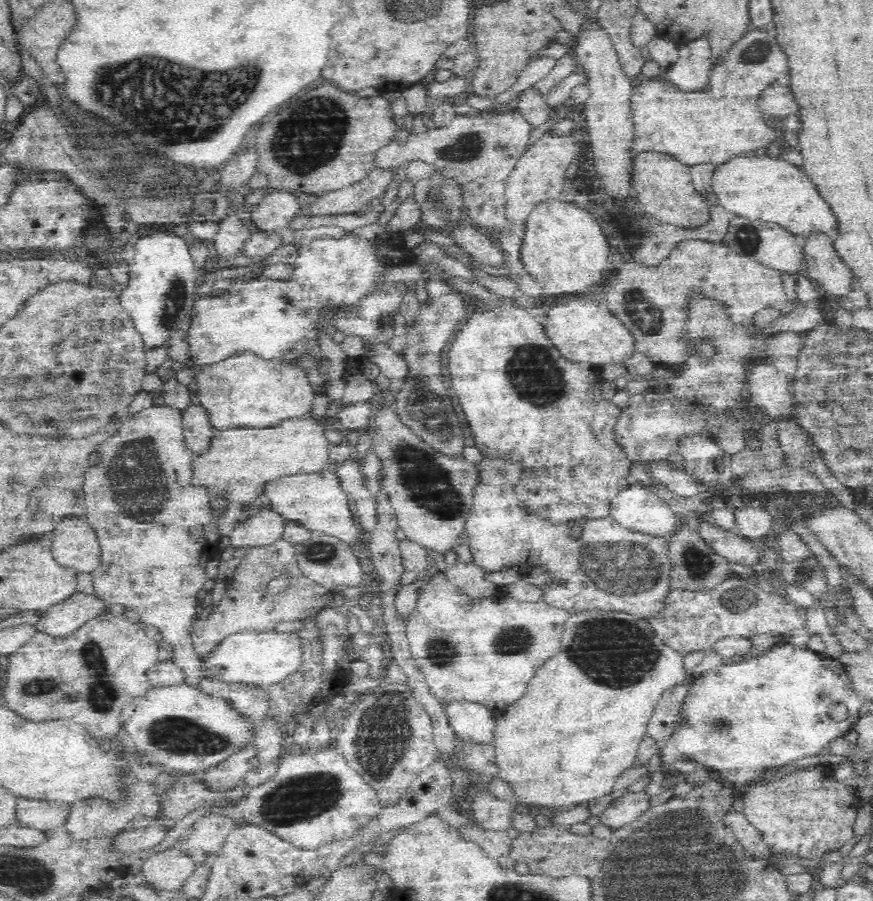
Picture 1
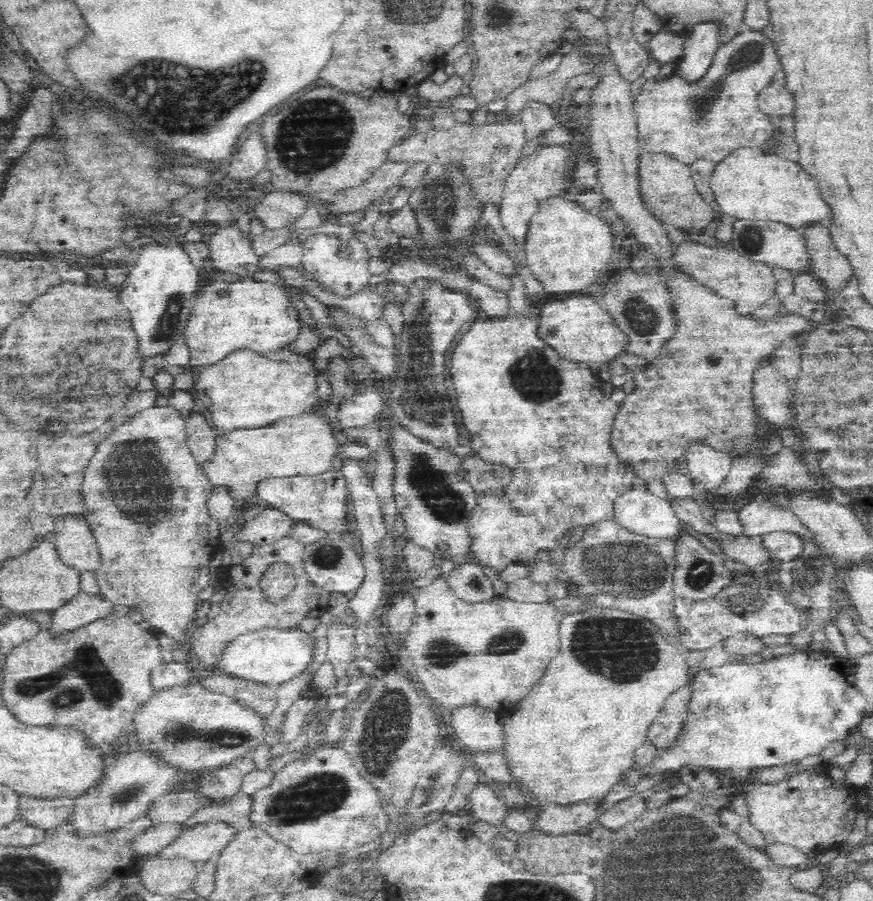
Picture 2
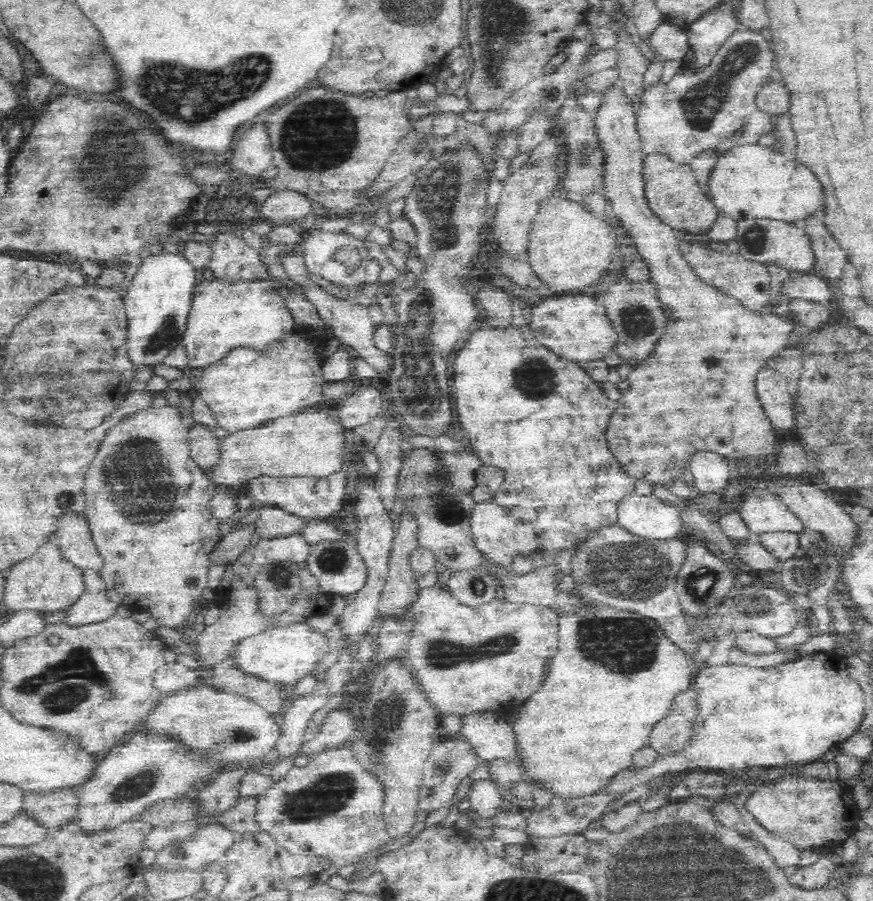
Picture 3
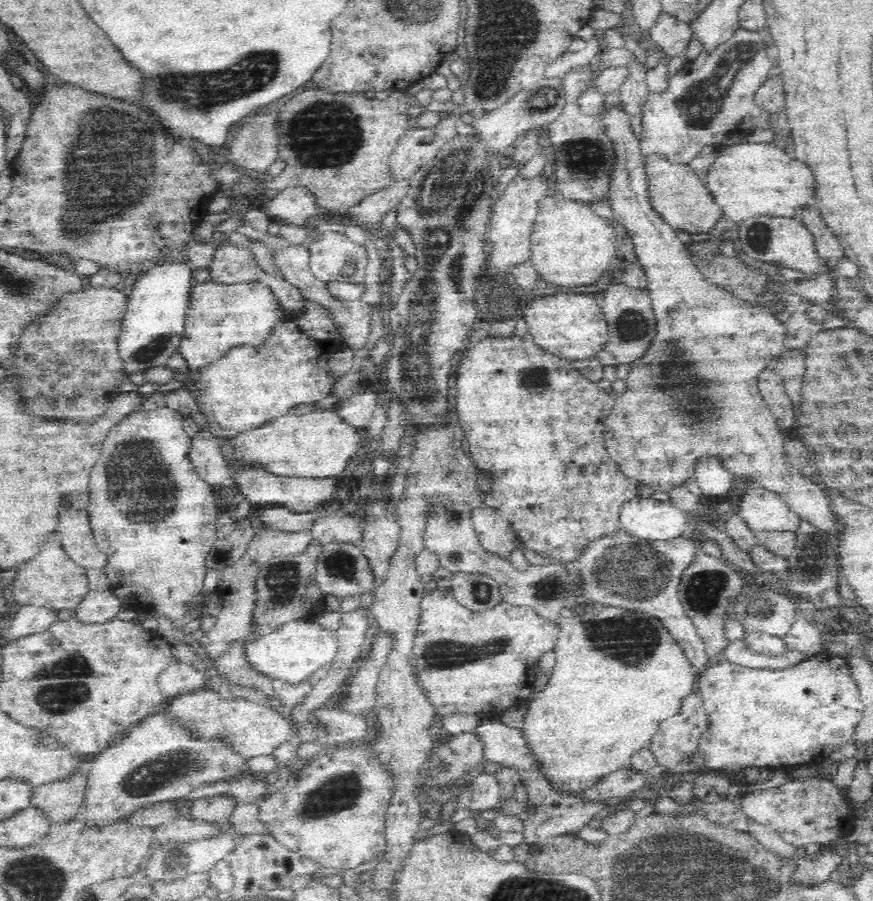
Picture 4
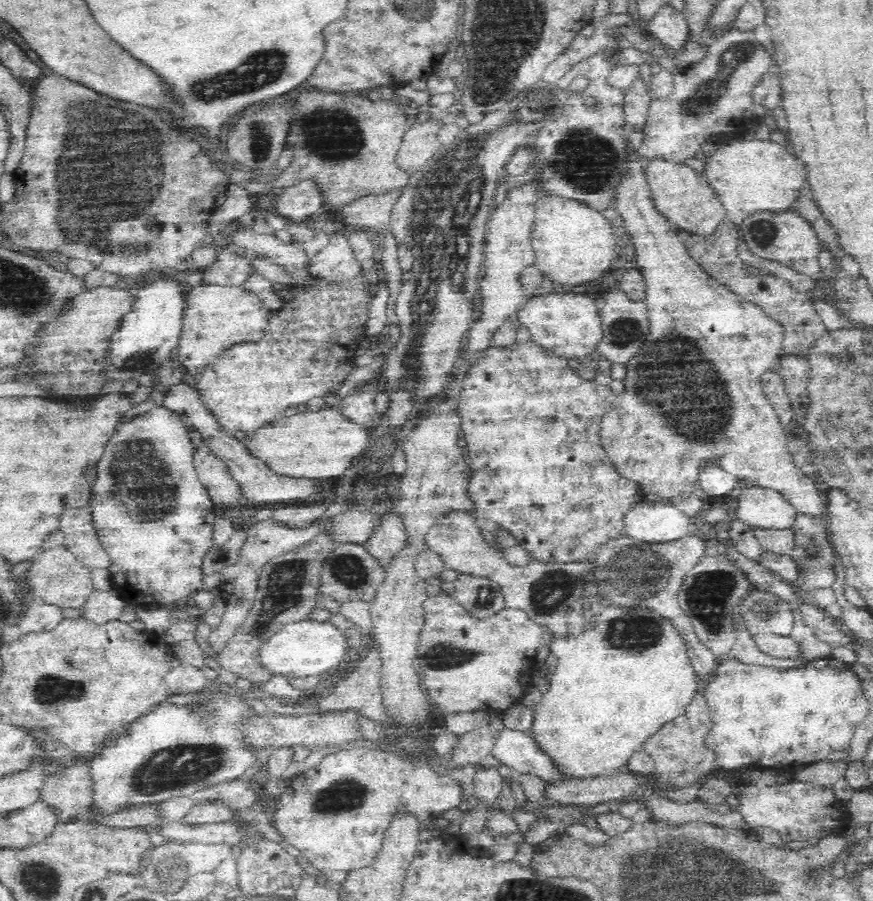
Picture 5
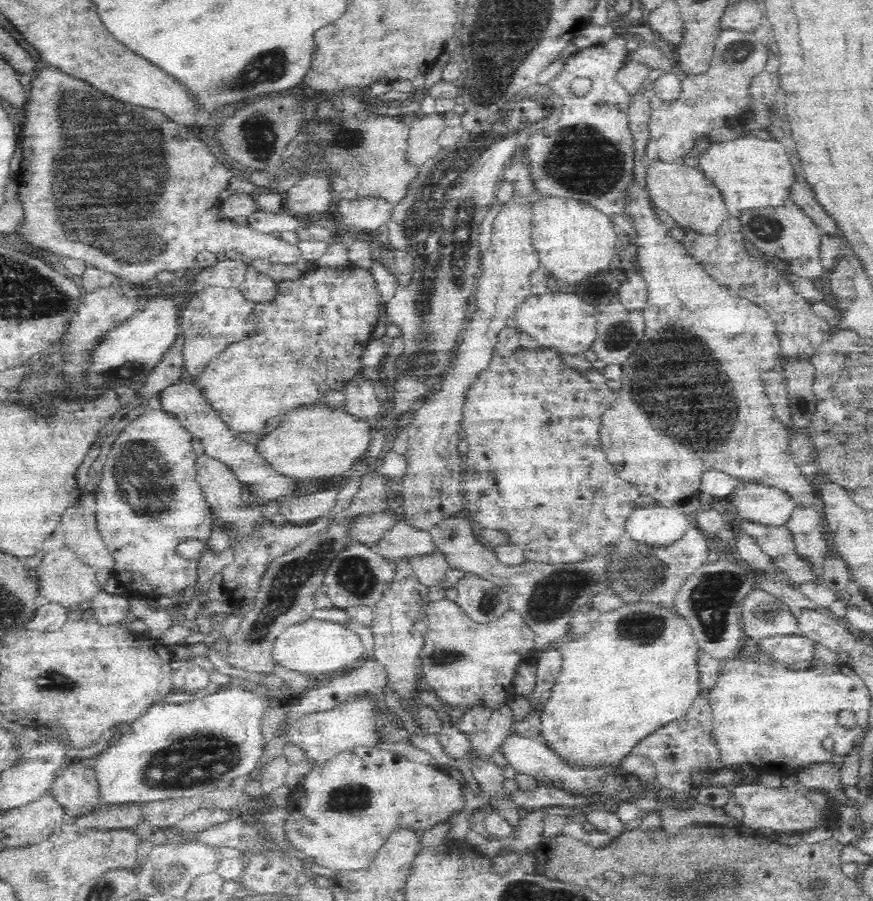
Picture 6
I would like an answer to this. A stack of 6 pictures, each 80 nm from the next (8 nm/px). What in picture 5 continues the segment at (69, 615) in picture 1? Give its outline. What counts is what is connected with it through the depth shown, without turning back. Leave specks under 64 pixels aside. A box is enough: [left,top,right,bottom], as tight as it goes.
[82,589,128,624]

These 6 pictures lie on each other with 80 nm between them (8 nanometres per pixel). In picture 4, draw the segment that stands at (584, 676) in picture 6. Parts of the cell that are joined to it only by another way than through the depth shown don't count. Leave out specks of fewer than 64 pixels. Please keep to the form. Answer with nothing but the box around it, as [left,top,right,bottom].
[520,607,697,795]

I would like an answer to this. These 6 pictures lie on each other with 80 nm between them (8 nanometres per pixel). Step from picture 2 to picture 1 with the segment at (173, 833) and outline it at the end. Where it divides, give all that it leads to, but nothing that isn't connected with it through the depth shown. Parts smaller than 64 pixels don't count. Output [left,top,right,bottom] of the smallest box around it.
[112,821,169,855]

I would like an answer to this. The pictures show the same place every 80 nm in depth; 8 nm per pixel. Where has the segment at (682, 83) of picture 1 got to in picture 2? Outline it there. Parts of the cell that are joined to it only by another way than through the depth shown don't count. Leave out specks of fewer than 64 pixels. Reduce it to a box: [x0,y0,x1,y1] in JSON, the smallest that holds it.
[672,24,717,84]

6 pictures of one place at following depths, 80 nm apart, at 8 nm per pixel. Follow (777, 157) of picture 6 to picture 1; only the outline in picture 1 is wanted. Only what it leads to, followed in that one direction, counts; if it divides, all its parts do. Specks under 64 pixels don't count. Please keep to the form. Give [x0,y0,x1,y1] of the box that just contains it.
[711,154,838,241]

